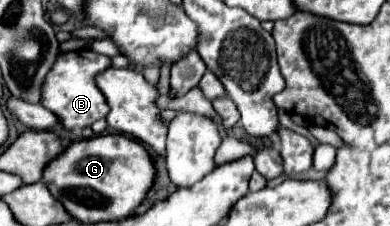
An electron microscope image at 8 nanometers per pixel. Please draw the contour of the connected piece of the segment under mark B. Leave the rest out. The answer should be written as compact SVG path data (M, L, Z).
M88 48L58 54L54 66L50 68L50 74L46 74L46 78L44 78L40 104L44 108L48 108L52 114L56 114L62 128L66 128L66 130L92 126L96 120L106 118L106 114L108 114L108 104L106 104L102 92L94 84L94 74L98 74L100 70L106 70L108 66L110 66L110 58L96 54Z

